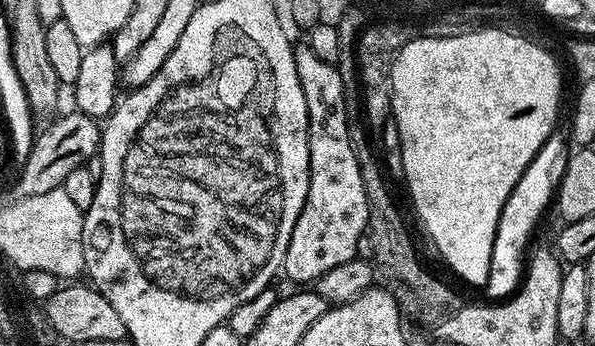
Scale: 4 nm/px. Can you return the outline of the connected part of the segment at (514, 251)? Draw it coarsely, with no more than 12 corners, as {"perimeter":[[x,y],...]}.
{"perimeter":[[556,131],[537,151],[501,211],[485,292],[512,296],[557,171],[569,156]]}

